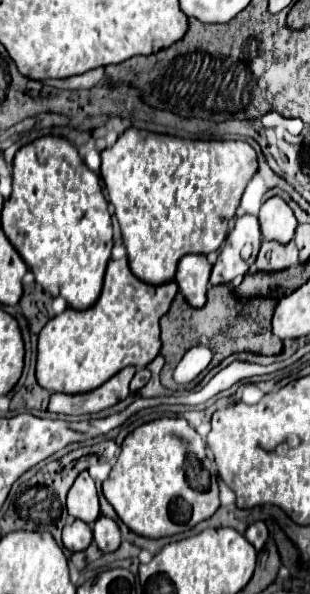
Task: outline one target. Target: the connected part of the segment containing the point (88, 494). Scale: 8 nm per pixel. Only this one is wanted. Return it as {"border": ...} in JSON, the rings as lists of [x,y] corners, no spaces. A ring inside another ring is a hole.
{"border":[[[82,471],[78,479],[74,481],[68,501],[66,501],[68,513],[74,519],[80,519],[84,523],[92,523],[100,515],[100,503],[98,503],[98,491],[94,485],[94,479],[88,471]]]}

